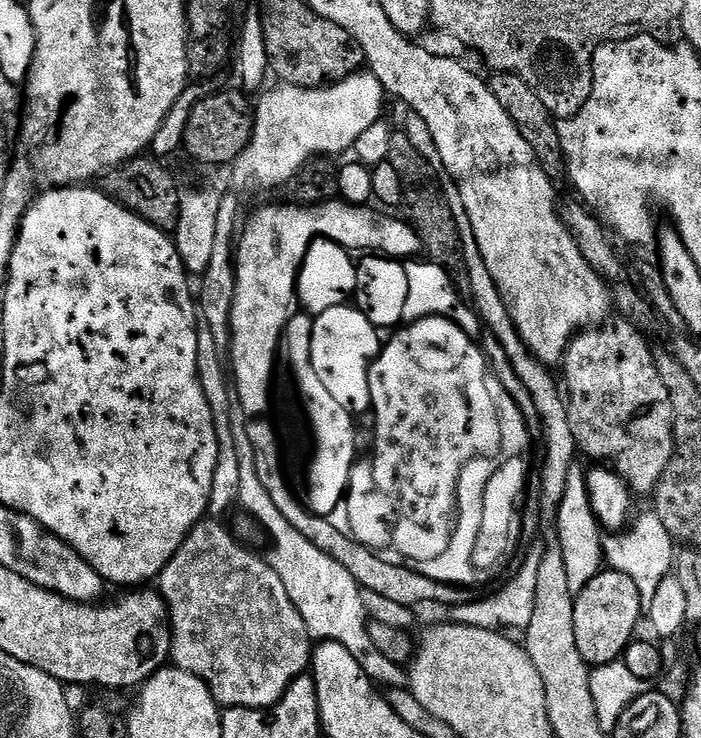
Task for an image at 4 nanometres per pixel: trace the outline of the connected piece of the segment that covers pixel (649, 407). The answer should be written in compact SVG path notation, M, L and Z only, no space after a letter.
M631 322L612 323L577 332L564 352L562 388L566 393L570 434L574 434L576 447L583 455L585 452L594 460L592 462L599 462L621 476L637 497L647 497L655 493L674 454L670 394L666 394L666 385L662 383L662 378L658 378L656 356L651 346L644 341L644 336L640 333L643 331Z

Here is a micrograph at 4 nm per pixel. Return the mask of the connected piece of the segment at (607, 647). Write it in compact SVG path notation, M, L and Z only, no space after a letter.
M611 568L602 570L574 598L574 634L578 652L589 667L615 663L635 637L644 601L634 579Z

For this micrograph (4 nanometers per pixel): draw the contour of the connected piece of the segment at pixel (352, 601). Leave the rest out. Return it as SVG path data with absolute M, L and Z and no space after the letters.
M239 406L232 407L229 419L240 462L239 507L242 506L241 509L270 536L272 552L268 554L269 564L281 578L295 608L302 614L308 635L316 642L332 640L346 646L346 650L358 659L358 664L374 684L388 688L403 687L407 683L407 673L403 667L383 657L370 639L368 630L370 617L362 602L360 585L341 563L308 541L283 516L258 476L259 456L255 444L249 438L243 410Z

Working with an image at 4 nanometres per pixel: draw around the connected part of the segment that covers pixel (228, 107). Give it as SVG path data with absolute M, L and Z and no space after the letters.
M213 91L198 101L186 122L183 151L188 151L200 164L231 165L252 140L254 104L240 92Z

